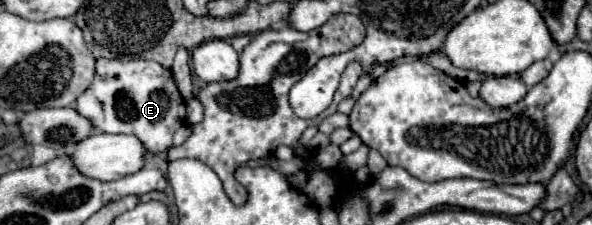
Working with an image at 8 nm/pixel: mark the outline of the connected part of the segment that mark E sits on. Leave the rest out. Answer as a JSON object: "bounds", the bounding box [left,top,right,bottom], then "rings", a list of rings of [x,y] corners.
{"bounds":[76,60,186,154],"rings":[[[96,60],[96,74],[92,84],[76,98],[76,110],[80,116],[88,118],[98,132],[108,134],[132,134],[136,136],[148,154],[160,154],[166,152],[172,146],[172,136],[178,130],[178,126],[184,124],[186,118],[186,106],[178,92],[178,86],[172,78],[172,72],[152,60]]]}

